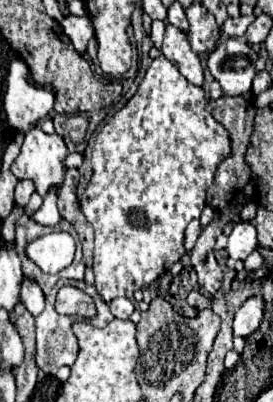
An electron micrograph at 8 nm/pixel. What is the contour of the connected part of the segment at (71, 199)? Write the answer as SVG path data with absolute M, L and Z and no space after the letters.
M75 168L67 170L65 178L63 178L63 184L59 188L57 206L59 206L61 216L75 226L75 230L77 230L81 242L83 242L83 262L87 266L91 266L91 260L93 260L93 228L79 210L77 196L75 196L77 184L79 184L79 172Z

